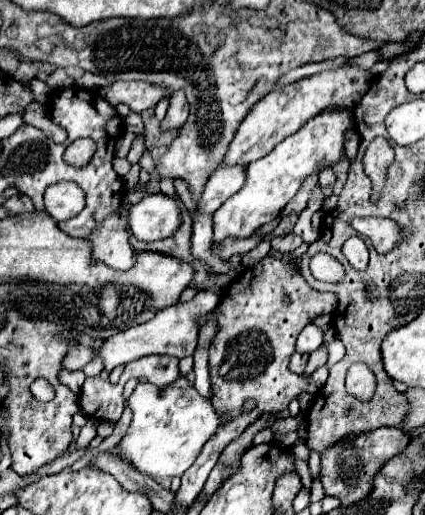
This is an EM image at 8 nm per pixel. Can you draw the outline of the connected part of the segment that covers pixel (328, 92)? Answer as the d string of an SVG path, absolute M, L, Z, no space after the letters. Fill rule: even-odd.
M341 67L335 71L323 71L305 79L299 79L287 87L277 87L269 91L253 109L245 115L245 121L237 127L237 133L229 145L229 153L219 161L219 165L249 165L265 157L277 143L293 135L301 125L305 125L317 113L329 107L355 107L365 95L371 83L371 73L359 67Z

